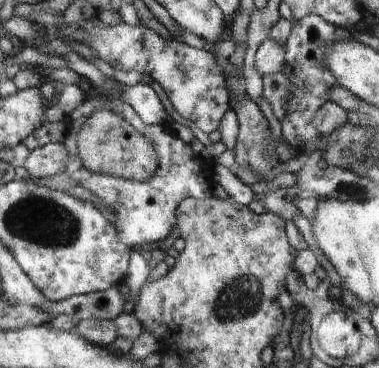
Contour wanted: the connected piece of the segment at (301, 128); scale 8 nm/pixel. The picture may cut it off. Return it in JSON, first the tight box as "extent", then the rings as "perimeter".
{"extent":[263,15,354,148],"perimeter":[[[310,15],[294,21],[290,36],[285,44],[287,62],[277,74],[268,74],[263,84],[263,96],[270,102],[272,112],[281,126],[281,140],[300,148],[318,136],[315,113],[328,101],[331,90],[338,86],[335,75],[326,64],[330,44],[336,40],[354,40],[352,31],[334,26],[318,15]]]}

